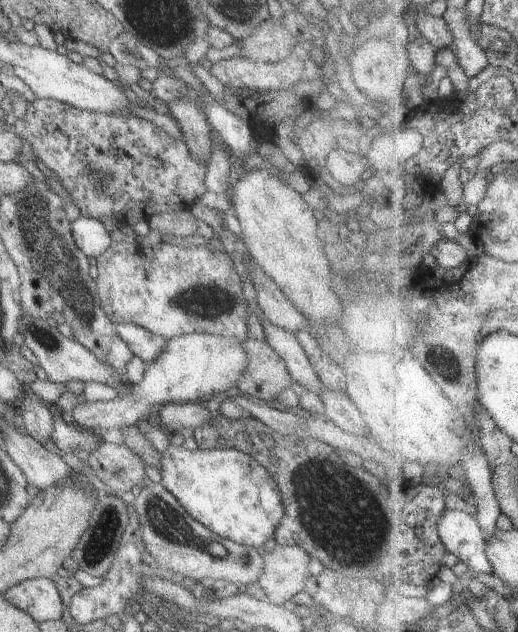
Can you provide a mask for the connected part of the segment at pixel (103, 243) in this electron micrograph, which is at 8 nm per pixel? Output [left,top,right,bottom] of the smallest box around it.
[70,216,112,258]

